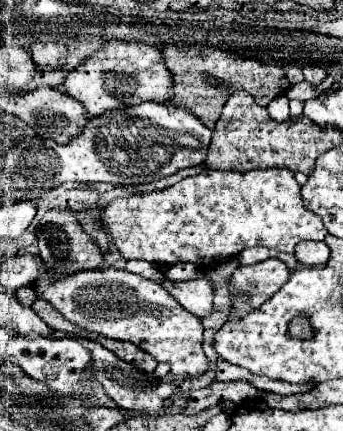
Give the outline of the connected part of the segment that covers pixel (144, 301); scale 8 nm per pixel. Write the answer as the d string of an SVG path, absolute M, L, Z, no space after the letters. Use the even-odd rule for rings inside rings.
M115 267L107 269L93 269L93 271L77 271L73 275L65 275L61 279L51 279L49 283L33 283L35 293L39 299L49 301L57 311L63 313L65 319L77 323L79 327L87 331L97 331L103 333L105 337L117 339L117 341L129 341L149 355L157 357L159 363L169 363L173 375L181 377L191 377L191 375L201 375L209 369L209 361L203 353L203 325L201 321L185 311L181 305L177 305L173 299L169 299L167 291L141 275L133 275Z

